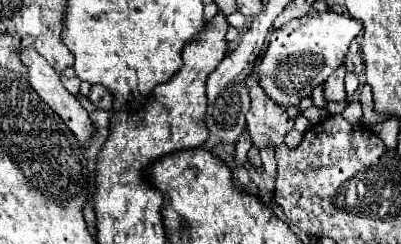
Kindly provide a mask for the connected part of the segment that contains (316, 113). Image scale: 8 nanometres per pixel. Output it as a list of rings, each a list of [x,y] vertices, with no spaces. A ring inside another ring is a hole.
[[[311,106],[309,110],[305,110],[305,116],[309,118],[309,122],[311,122],[311,124],[315,124],[315,122],[319,122],[319,120],[329,118],[331,114],[329,114],[329,110],[327,110],[327,108],[317,108],[317,106]]]

